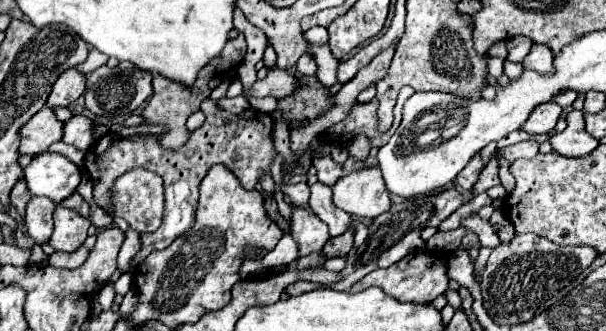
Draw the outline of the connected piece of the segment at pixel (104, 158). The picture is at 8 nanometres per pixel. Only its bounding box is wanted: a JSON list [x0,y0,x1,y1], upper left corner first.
[85,98,277,272]

